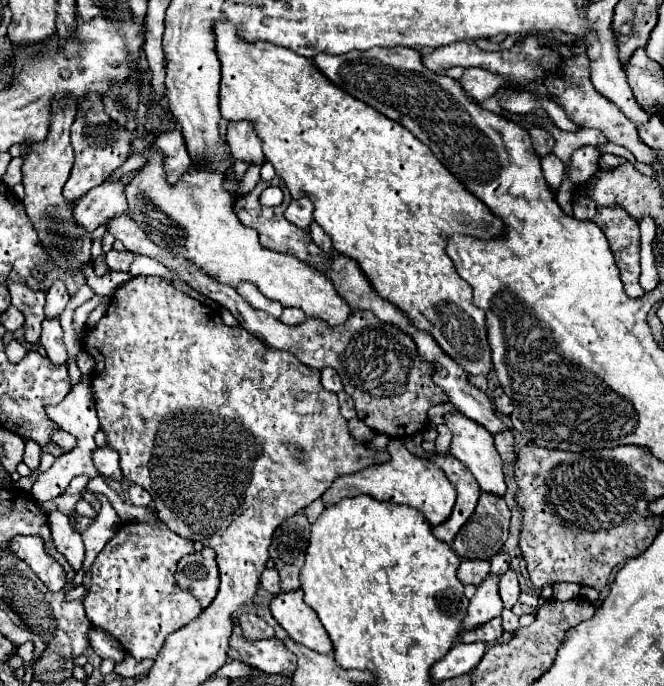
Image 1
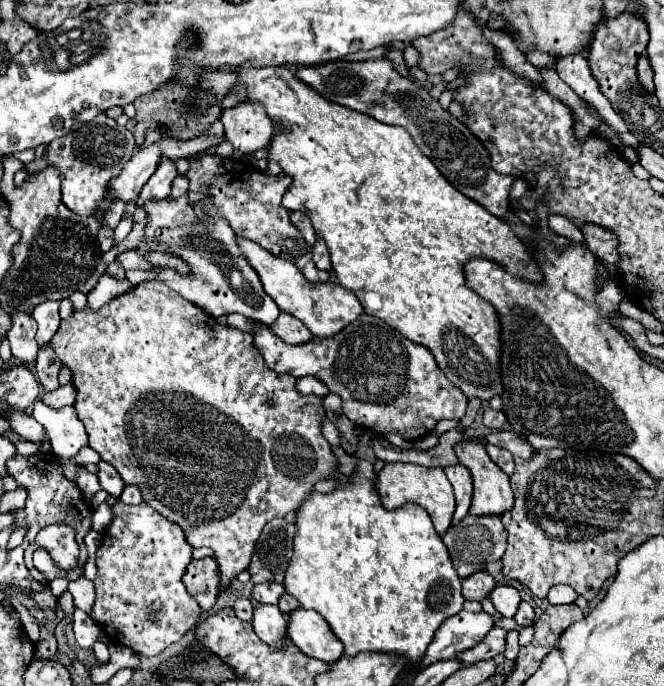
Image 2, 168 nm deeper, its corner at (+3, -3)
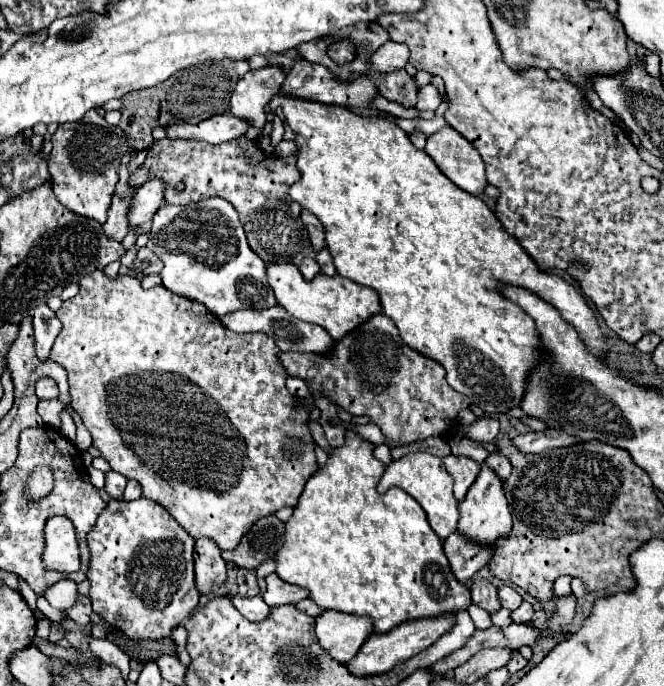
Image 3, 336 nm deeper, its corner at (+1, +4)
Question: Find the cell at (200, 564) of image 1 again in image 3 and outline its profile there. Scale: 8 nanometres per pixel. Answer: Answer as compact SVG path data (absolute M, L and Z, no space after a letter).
M213 539L195 541L195 583L201 593L211 593L227 577L227 563Z

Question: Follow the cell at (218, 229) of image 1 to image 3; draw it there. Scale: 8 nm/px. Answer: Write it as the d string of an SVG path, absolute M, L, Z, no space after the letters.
M275 263L275 265L267 265L267 279L271 289L275 291L277 303L283 309L287 309L297 319L321 325L335 341L343 339L345 333L363 325L369 317L381 313L379 295L371 287L363 287L341 275L327 277L319 273L313 281L305 281L299 269L295 269L295 265Z

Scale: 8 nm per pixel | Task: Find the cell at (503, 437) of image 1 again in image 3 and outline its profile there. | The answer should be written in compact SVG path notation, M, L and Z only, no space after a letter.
M501 453L489 455L489 457L485 459L485 465L487 465L491 471L495 471L501 481L505 481L505 479L509 477L509 473L511 473L511 463L509 463L507 457L503 457Z

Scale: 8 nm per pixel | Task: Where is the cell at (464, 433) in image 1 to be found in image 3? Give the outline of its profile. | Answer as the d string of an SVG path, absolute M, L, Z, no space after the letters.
M487 467L481 469L477 481L471 485L467 491L467 497L459 503L459 525L457 533L467 537L469 541L475 541L479 545L489 545L495 547L499 539L507 537L511 533L511 511L507 507L507 499L503 493L503 483L495 473L491 473Z

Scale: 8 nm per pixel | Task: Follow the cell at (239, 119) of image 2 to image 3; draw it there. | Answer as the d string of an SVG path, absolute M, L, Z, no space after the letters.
M263 67L257 71L247 71L235 85L231 95L231 113L235 117L249 121L253 127L265 125L263 107L279 93L285 81L281 67Z

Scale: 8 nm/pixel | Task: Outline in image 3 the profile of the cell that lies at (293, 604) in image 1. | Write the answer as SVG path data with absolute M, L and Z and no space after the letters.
M325 611L319 619L315 619L315 633L327 653L331 653L337 661L349 663L373 633L371 621L371 617Z

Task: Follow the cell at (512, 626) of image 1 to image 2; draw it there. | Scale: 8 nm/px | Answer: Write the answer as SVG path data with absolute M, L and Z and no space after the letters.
M509 630L507 632L507 648L505 648L505 658L515 660L519 652L519 632L517 630Z

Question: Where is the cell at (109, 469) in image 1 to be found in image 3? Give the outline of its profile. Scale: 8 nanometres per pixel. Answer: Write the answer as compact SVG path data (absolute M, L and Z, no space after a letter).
M109 471L107 475L107 483L105 483L105 491L109 493L111 499L123 499L123 489L125 489L125 483L127 479L115 471Z

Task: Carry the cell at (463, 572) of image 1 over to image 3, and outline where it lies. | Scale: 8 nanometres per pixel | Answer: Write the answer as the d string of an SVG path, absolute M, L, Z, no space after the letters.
M481 579L481 581L473 583L471 599L473 599L475 605L479 605L481 609L485 609L489 613L495 613L495 611L501 609L499 597L497 597L497 587L491 585L487 579Z

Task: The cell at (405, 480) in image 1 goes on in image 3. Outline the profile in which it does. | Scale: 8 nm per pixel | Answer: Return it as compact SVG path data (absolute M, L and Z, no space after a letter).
M409 453L401 459L393 461L383 477L381 477L381 493L385 493L389 487L399 487L407 491L427 513L431 529L439 535L439 539L447 539L457 529L457 499L453 497L453 477L445 471L443 461L431 453Z

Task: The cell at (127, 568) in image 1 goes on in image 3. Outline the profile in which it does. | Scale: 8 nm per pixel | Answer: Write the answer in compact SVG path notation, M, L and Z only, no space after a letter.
M139 497L135 501L109 501L107 507L105 507L105 511L99 515L95 527L87 533L87 545L89 545L89 553L91 553L87 579L91 583L89 597L91 597L91 603L93 603L93 611L99 613L113 627L121 629L131 639L163 639L163 637L169 637L169 633L171 633L171 629L175 625L183 623L187 617L191 617L191 613L195 613L199 597L201 597L199 589L195 587L195 577L193 577L193 543L195 543L195 539L155 501L145 499L145 497Z

